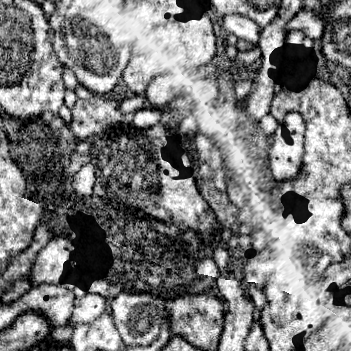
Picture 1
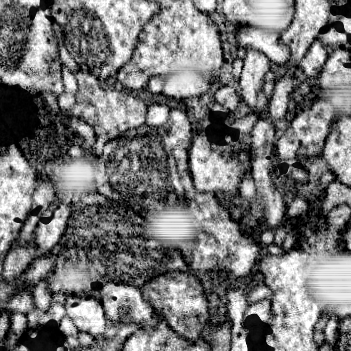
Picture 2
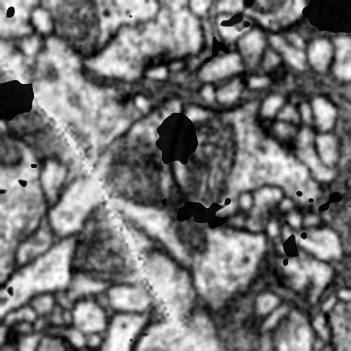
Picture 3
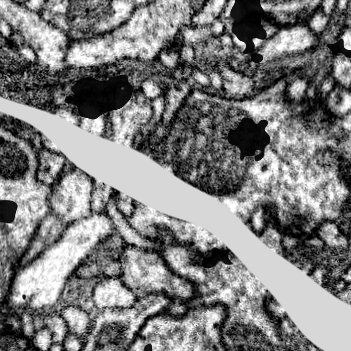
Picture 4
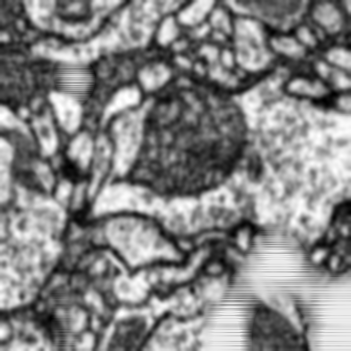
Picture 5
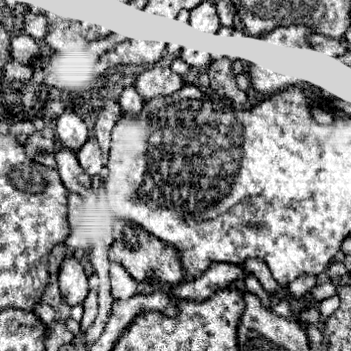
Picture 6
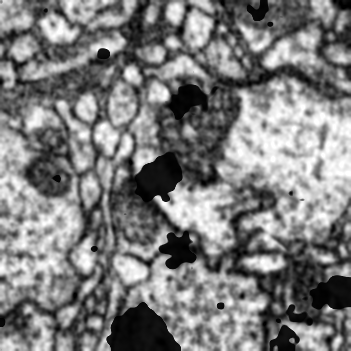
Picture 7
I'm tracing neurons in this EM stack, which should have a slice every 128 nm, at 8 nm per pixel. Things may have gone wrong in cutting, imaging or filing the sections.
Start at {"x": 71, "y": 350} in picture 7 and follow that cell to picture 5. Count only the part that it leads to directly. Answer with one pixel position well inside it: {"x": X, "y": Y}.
{"x": 78, "y": 322}

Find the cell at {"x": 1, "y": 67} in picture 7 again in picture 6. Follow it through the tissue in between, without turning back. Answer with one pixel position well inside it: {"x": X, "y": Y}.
{"x": 12, "y": 71}

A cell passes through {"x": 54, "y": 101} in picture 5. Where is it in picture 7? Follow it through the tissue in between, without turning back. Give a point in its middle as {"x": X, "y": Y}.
{"x": 86, "y": 108}

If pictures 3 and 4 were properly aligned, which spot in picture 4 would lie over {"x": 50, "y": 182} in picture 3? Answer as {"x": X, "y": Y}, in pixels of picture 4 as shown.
{"x": 41, "y": 185}

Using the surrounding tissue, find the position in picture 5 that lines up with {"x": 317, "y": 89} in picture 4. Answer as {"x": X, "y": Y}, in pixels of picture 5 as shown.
{"x": 300, "y": 94}

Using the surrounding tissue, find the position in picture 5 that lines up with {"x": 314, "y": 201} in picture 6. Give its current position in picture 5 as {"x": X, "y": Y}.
{"x": 311, "y": 175}

